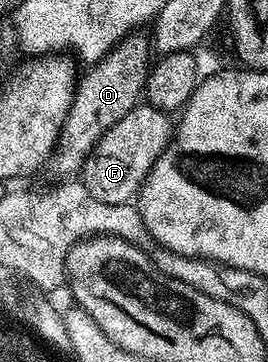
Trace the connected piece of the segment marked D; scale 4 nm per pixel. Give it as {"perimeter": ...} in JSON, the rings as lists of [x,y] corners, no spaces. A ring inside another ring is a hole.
{"perimeter":[[[134,32],[124,38],[106,58],[88,69],[90,72],[86,78],[84,75],[78,81],[71,112],[67,114],[67,120],[61,129],[57,149],[47,163],[47,170],[57,180],[76,179],[84,171],[85,161],[89,159],[101,137],[142,101],[145,81],[149,79],[151,69],[151,38],[148,33],[141,33],[145,32]]]}

